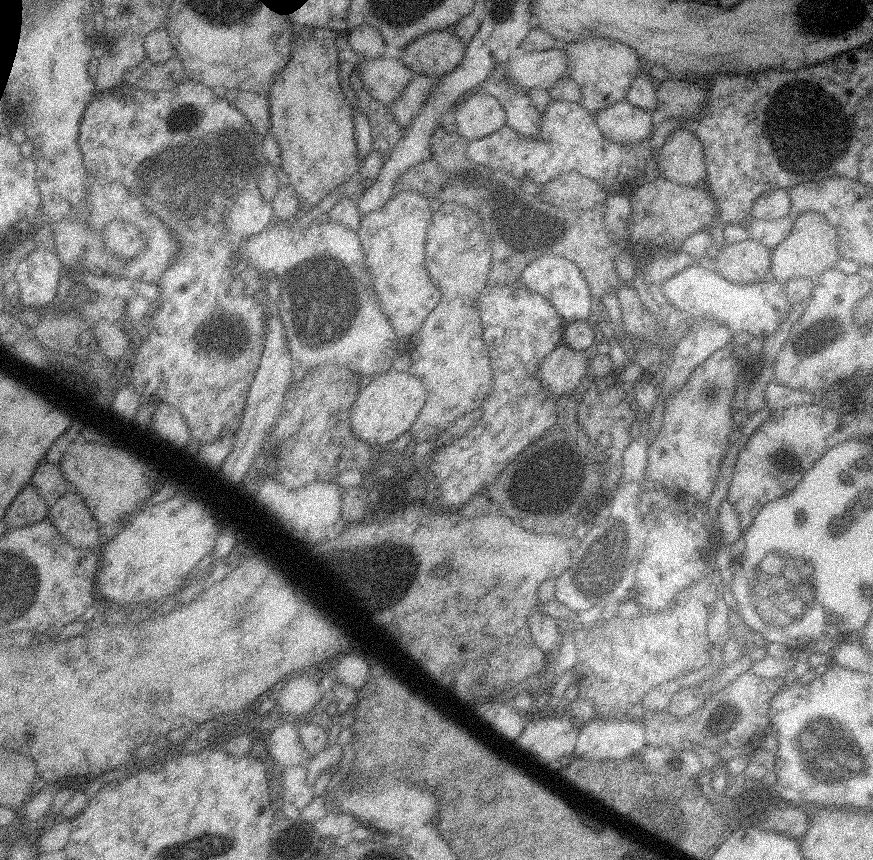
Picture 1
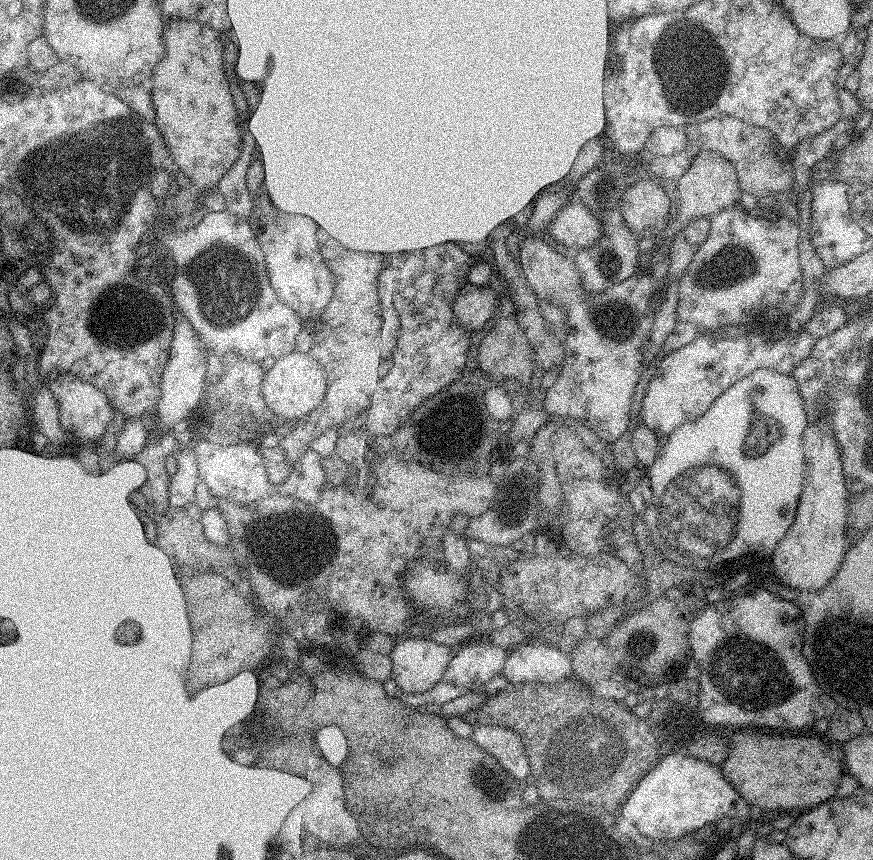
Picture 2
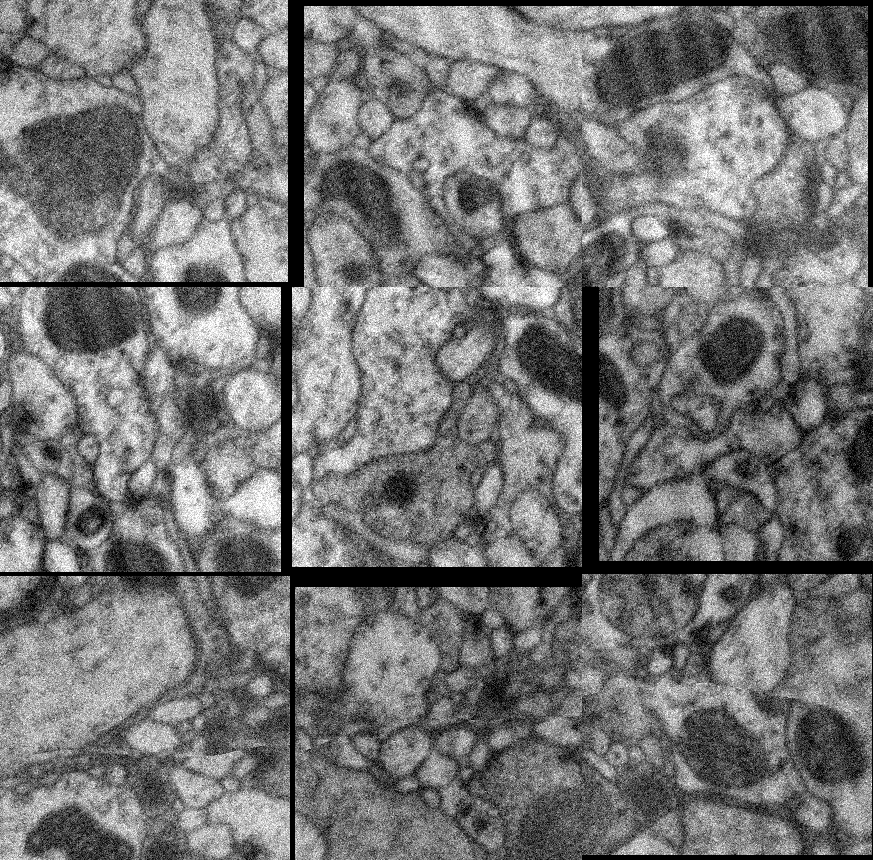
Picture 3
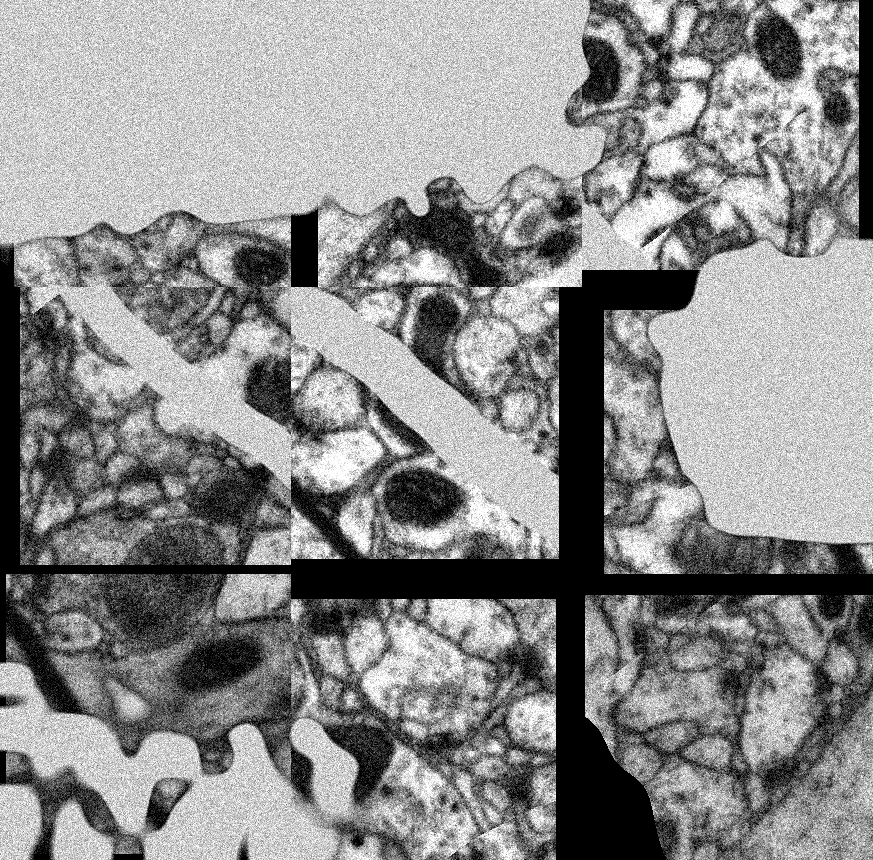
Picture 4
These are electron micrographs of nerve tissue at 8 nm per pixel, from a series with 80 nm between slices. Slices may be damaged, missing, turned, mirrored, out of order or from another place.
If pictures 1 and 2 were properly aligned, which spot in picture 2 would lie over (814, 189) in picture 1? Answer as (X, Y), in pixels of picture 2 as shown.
(706, 125)

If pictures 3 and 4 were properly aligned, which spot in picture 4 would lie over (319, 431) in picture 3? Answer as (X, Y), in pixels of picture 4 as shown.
(654, 425)

